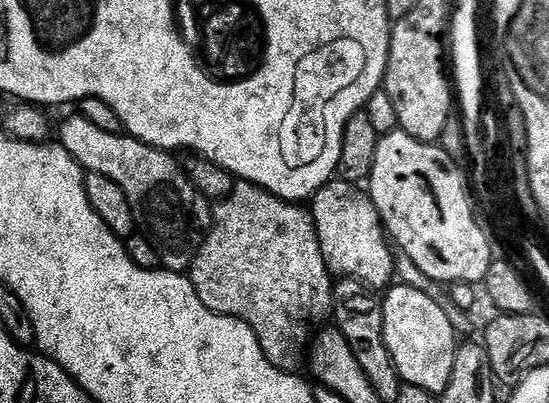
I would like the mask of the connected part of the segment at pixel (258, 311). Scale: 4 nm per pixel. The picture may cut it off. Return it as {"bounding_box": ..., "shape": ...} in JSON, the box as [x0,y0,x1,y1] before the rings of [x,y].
{"bounding_box":[189,182,333,373],"shape":[[[236,182],[231,192],[214,204],[203,243],[191,262],[189,286],[213,313],[245,321],[253,329],[263,356],[279,371],[295,373],[299,366],[304,366],[317,328],[333,315],[333,276],[325,265],[310,210],[297,203],[287,203],[256,183]]]}

